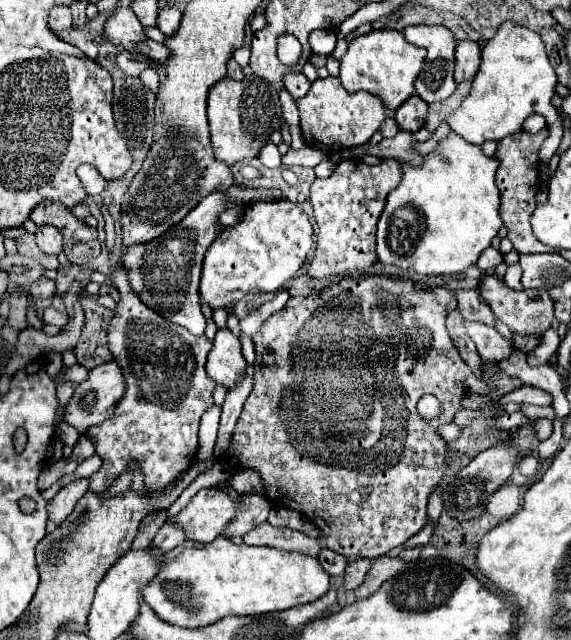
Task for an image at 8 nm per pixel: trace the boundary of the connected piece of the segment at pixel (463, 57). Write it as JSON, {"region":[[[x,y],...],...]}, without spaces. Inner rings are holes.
{"region":[[[471,40],[457,42],[455,58],[457,58],[455,82],[461,84],[465,80],[473,80],[475,74],[479,72],[479,64],[481,64],[481,48],[479,48],[479,44],[471,42]]]}

